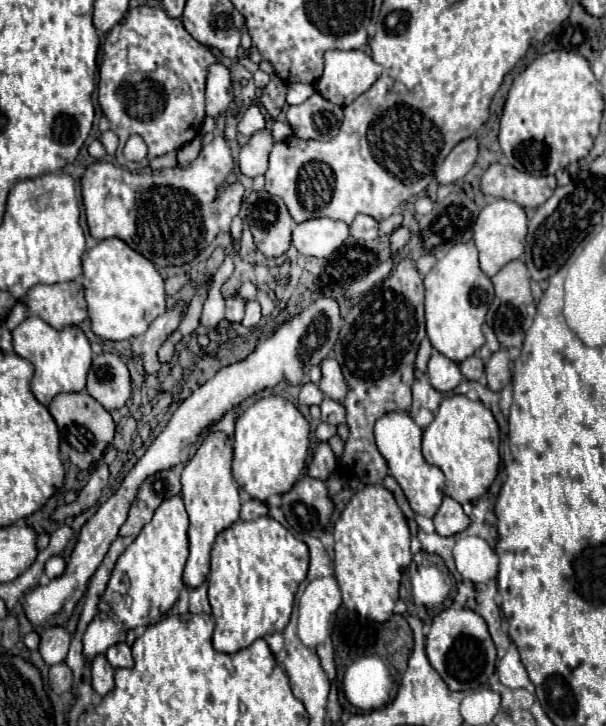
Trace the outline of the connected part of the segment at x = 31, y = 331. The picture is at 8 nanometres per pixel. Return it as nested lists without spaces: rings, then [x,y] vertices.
[[[29,315],[11,333],[13,333],[15,353],[29,359],[35,365],[31,391],[39,403],[49,405],[51,399],[59,393],[85,389],[85,377],[91,367],[91,345],[79,325],[69,325],[59,331],[59,329],[53,329],[43,319]]]

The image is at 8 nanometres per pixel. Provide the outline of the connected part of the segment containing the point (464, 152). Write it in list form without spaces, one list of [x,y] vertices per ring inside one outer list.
[[[469,137],[465,141],[461,141],[443,161],[443,165],[435,171],[435,179],[439,185],[449,185],[457,179],[461,179],[463,175],[467,175],[467,171],[473,167],[475,159],[477,159],[477,139]]]

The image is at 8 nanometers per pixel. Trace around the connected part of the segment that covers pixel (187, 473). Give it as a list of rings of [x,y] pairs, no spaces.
[[[215,431],[203,437],[195,455],[189,459],[189,463],[185,465],[181,473],[183,501],[189,513],[189,531],[187,531],[189,557],[187,557],[185,573],[183,573],[183,581],[187,587],[199,587],[205,581],[209,573],[209,553],[211,553],[217,533],[227,529],[239,519],[241,499],[239,499],[239,485],[235,483],[233,473],[231,473],[231,461],[233,461],[233,451],[231,451],[227,433]]]

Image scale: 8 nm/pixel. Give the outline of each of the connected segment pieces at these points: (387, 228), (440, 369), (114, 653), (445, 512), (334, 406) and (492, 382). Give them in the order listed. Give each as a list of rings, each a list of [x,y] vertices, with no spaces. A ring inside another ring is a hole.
[[[401,213],[391,215],[389,219],[385,219],[385,221],[381,221],[381,223],[379,223],[379,225],[381,225],[381,233],[391,235],[397,227],[401,227],[401,221],[403,221],[403,215],[401,215]]]
[[[435,351],[429,359],[429,367],[427,367],[427,373],[429,373],[429,379],[431,379],[431,385],[441,391],[441,393],[449,393],[453,391],[463,375],[459,371],[459,365],[451,359],[447,359],[445,355],[441,355],[439,351]]]
[[[117,643],[113,647],[107,649],[105,653],[107,661],[117,669],[117,667],[133,667],[133,657],[131,657],[131,649],[127,643]]]
[[[443,497],[443,505],[435,515],[435,529],[439,535],[455,535],[469,527],[469,517],[463,513],[463,507],[451,497]]]
[[[325,397],[321,403],[321,421],[329,425],[341,425],[345,423],[345,407],[341,401]]]
[[[501,347],[497,353],[491,355],[491,359],[485,365],[485,375],[487,375],[487,385],[491,391],[501,391],[511,381],[507,349]]]

